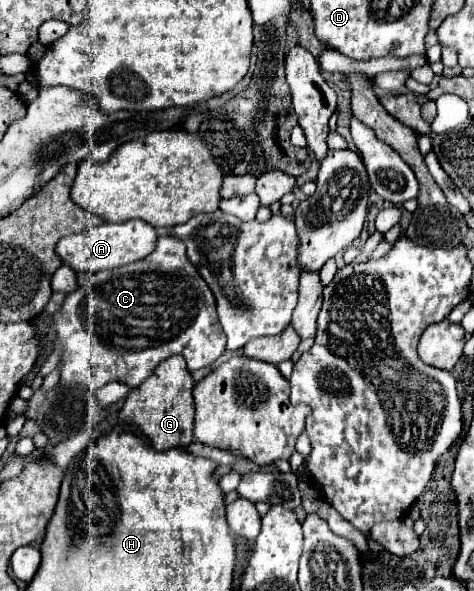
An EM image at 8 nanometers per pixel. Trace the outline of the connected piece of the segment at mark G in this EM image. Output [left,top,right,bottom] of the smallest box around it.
[115,356,193,452]

